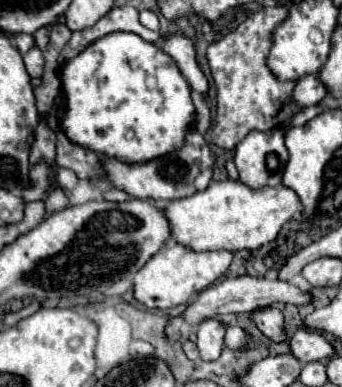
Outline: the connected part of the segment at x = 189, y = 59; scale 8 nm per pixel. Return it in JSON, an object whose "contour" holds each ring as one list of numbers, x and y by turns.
{"contour":[[169,35,163,43,163,51,169,53,175,63,179,65,181,73,187,77,187,81,191,83,191,87,199,93,207,93,207,79,201,73,201,69,197,67,195,61,195,47,191,43,191,39,183,37,183,35]]}

